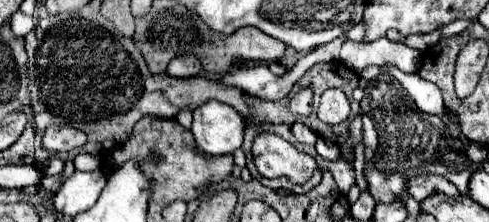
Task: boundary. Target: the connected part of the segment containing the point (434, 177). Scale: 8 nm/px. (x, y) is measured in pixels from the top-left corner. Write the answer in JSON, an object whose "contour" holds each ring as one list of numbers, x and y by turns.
{"contour":[[418,174,418,176,410,178,410,194,418,202,436,192,442,192,450,198,460,198,458,190,454,190,454,184,448,178,442,178,438,174]]}

